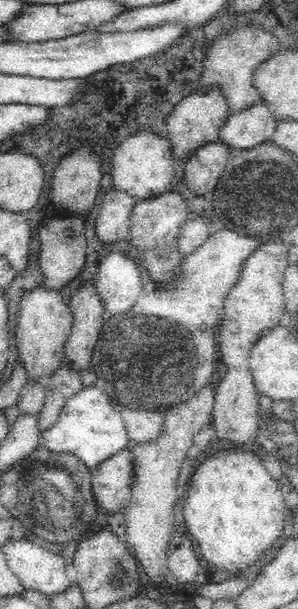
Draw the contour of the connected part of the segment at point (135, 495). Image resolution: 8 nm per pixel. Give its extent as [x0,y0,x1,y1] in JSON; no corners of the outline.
[124,383,214,584]

